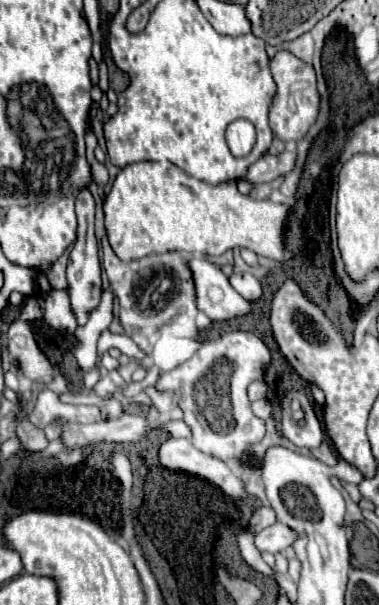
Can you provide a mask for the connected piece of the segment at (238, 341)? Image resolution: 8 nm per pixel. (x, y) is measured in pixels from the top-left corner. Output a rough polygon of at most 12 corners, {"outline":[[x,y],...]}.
{"outline":[[254,333],[204,343],[156,389],[178,395],[196,449],[246,455],[266,433],[246,389],[270,351]]}

